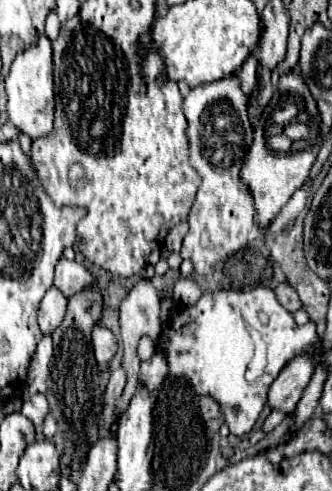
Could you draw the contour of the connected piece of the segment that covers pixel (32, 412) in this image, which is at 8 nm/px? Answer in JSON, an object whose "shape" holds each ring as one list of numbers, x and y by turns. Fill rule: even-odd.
{"shape":[[32,395,30,401,24,401,22,405,22,413,36,425,42,427,42,421,48,413,48,401,44,395]]}

